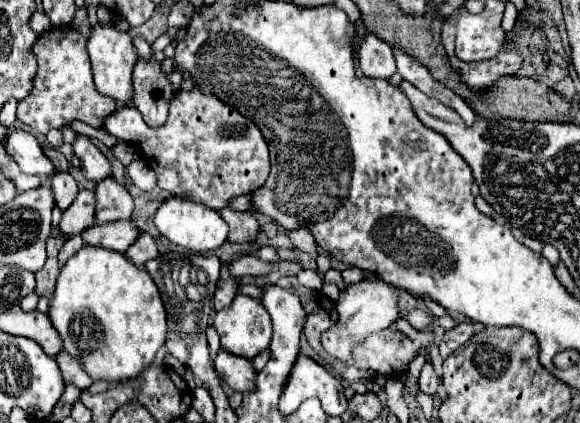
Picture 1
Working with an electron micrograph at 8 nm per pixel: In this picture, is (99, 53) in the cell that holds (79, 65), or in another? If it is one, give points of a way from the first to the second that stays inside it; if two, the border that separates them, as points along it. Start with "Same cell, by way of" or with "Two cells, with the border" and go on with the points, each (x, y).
Two cells, with the border (87, 40), (88, 59), (90, 59), (96, 89), (101, 94), (116, 100), (119, 106)

